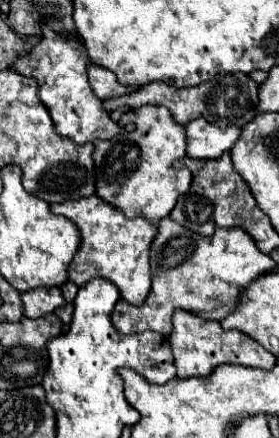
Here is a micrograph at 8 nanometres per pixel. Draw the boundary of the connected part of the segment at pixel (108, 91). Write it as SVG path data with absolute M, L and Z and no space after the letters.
M88 63L88 73L90 73L90 87L98 99L110 99L110 97L120 97L130 91L136 91L134 87L122 87L116 83L116 75L104 67Z

